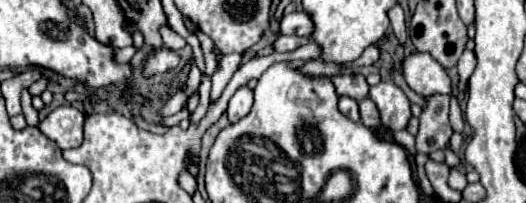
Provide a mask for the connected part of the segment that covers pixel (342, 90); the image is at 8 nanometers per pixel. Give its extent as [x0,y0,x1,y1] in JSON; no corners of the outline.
[332,73,368,101]

